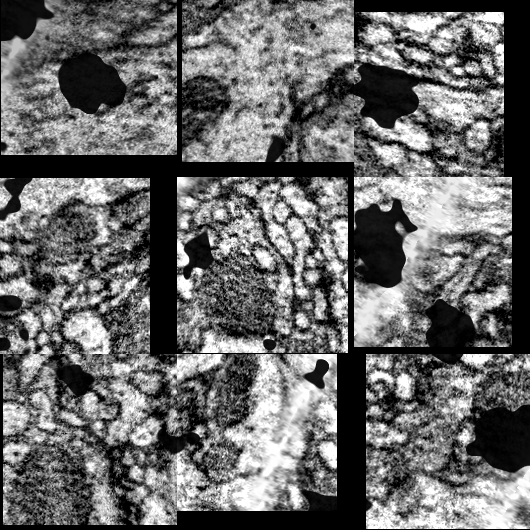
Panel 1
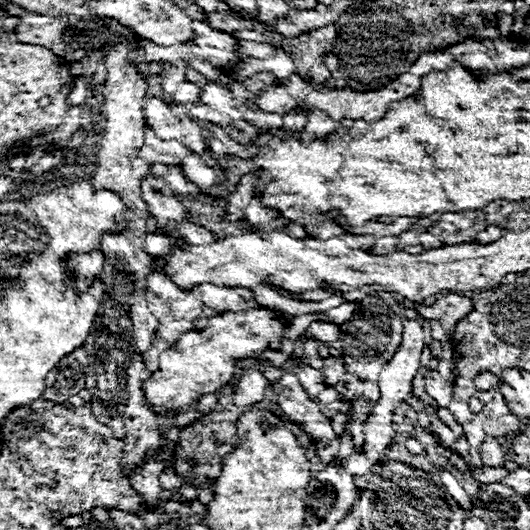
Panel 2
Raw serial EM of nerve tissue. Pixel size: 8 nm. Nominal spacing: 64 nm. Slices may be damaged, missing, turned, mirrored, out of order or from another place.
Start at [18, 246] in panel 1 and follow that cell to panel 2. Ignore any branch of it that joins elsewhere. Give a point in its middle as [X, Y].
[430, 242]

